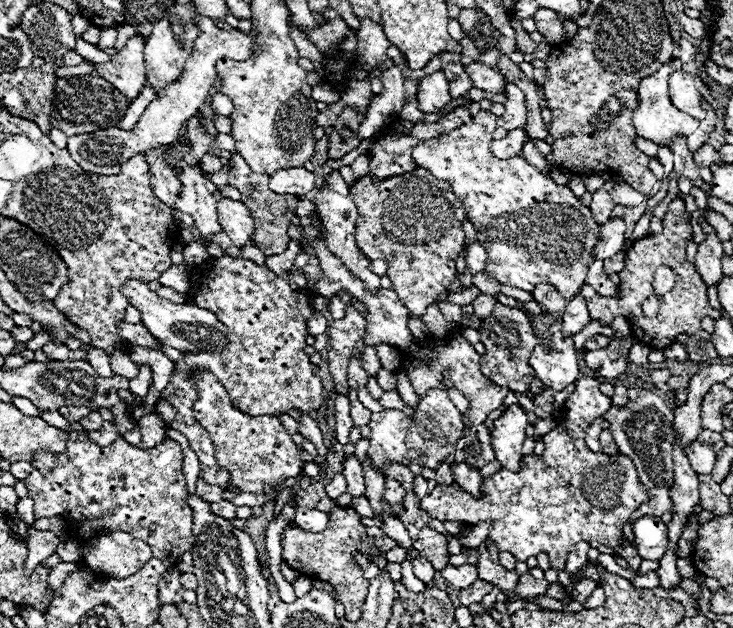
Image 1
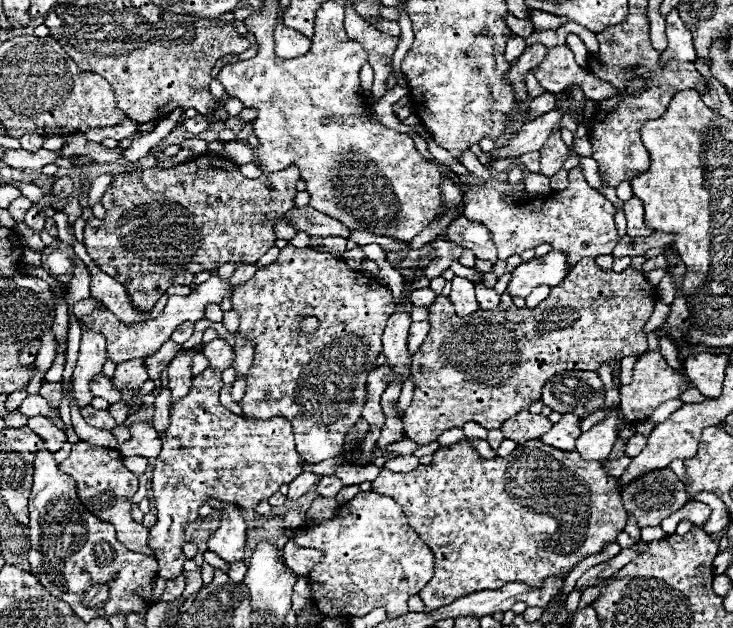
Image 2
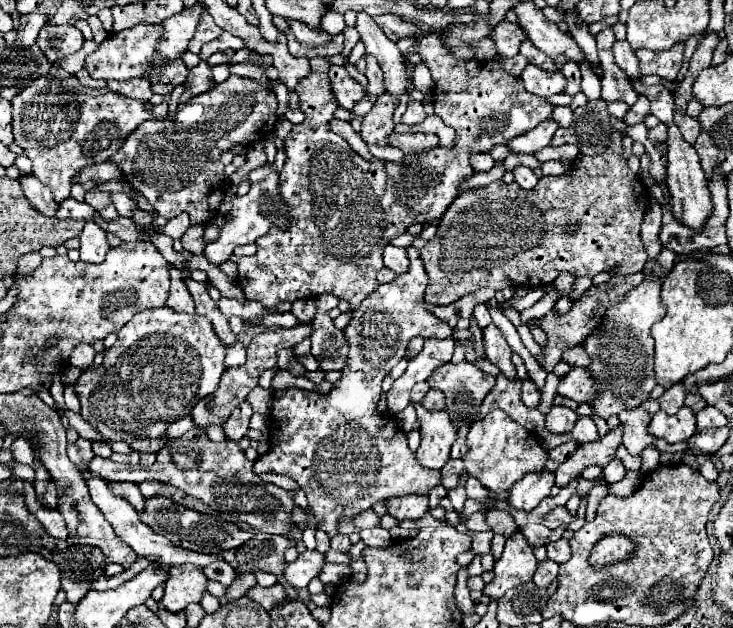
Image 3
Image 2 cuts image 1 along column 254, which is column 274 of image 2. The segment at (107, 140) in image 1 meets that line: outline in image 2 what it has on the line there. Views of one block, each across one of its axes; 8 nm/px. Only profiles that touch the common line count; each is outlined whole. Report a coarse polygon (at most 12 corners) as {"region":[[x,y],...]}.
{"region":[[284,24],[274,30],[276,56],[300,58],[312,40]]}

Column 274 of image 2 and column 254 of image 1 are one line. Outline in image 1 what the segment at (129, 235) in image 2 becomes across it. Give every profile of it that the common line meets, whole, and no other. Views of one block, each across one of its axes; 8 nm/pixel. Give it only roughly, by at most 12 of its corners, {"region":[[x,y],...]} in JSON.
{"region":[[240,154],[230,184],[254,218],[252,240],[268,256],[288,248],[298,196],[268,190]]}

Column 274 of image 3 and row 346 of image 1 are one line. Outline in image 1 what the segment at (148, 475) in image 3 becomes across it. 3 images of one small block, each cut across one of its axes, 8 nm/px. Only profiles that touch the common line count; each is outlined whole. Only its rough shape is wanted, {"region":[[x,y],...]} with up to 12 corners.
{"region":[[502,306],[480,326],[482,374],[526,392],[536,336],[524,312]]}

